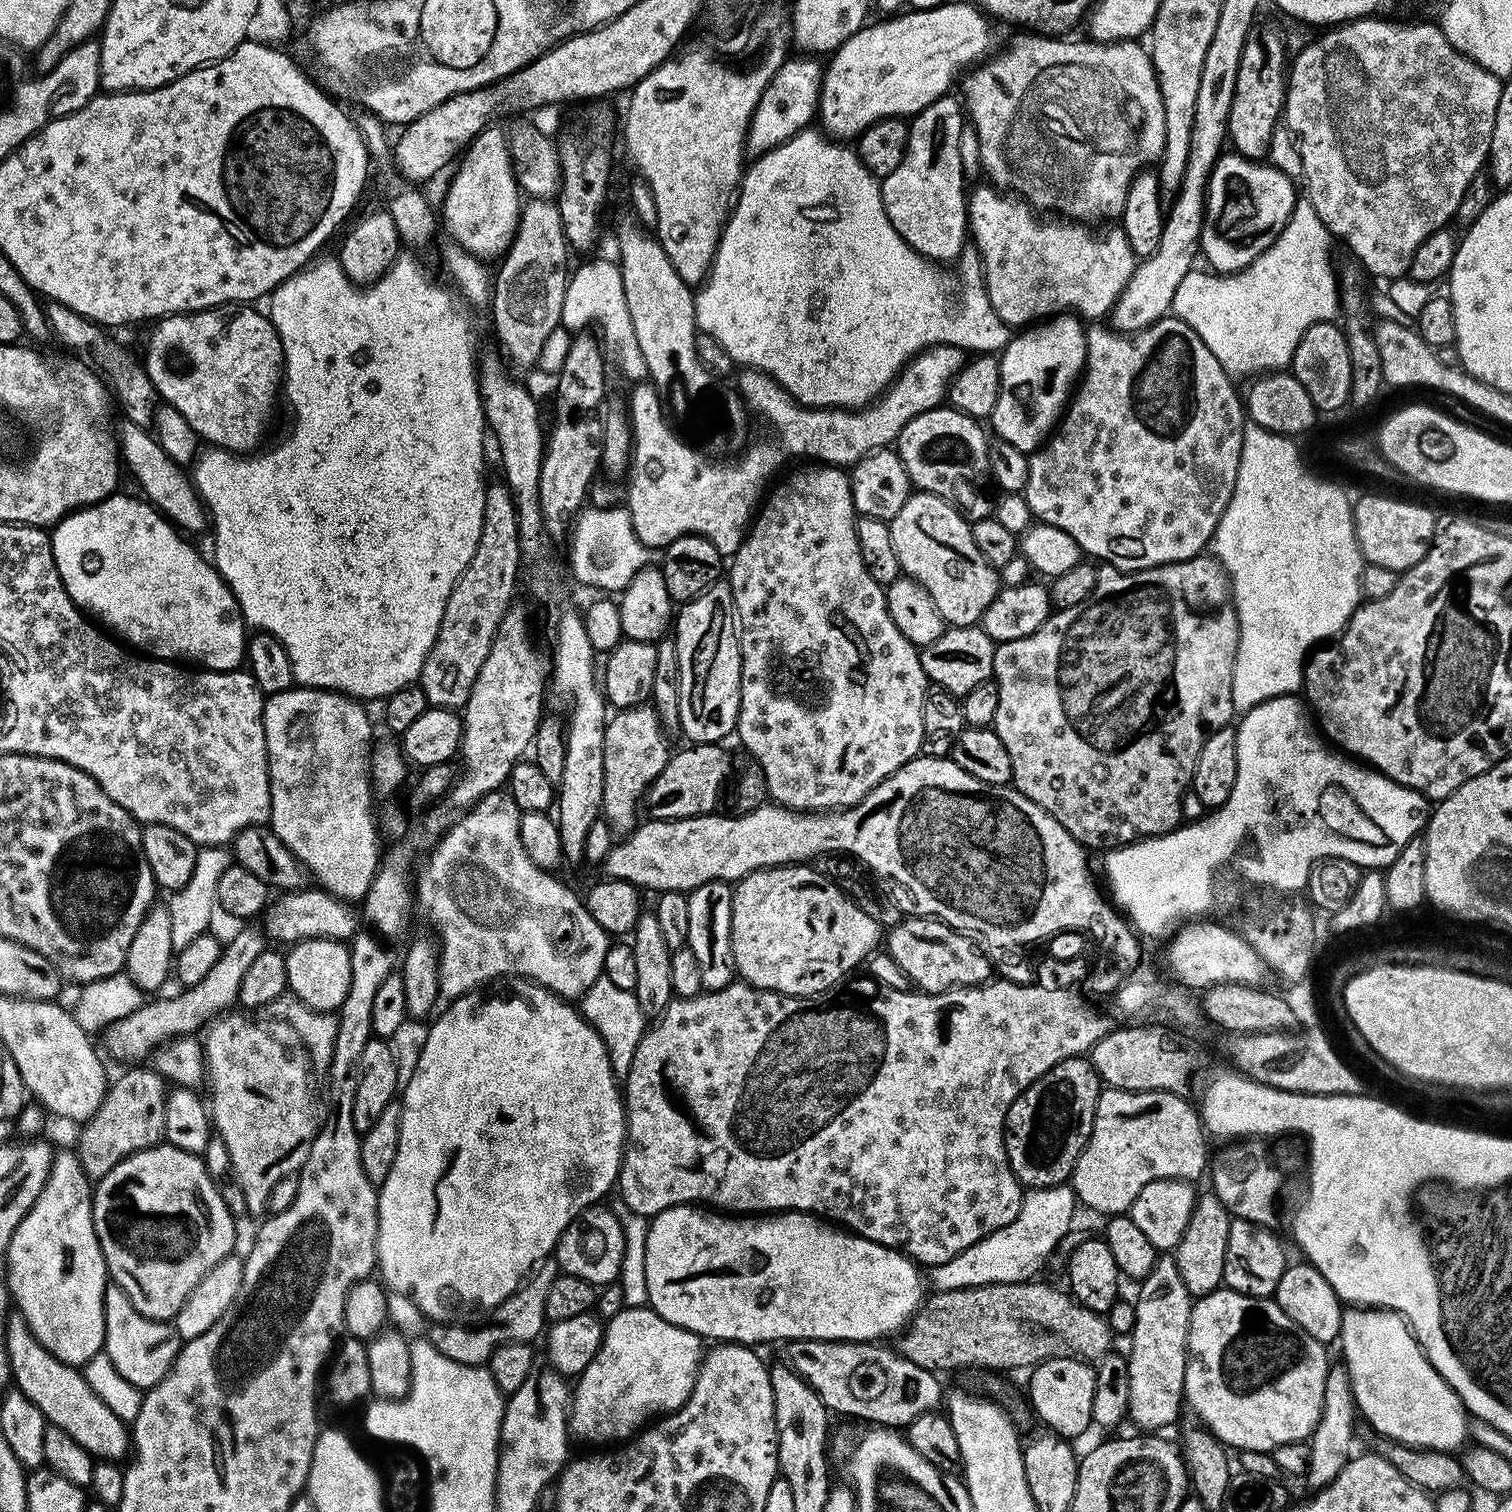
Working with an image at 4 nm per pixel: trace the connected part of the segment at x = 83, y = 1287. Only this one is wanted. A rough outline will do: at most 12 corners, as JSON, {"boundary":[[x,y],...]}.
{"boundary":[[57,1151],[8,1247],[15,1311],[54,1358],[104,1347],[94,1188]]}

